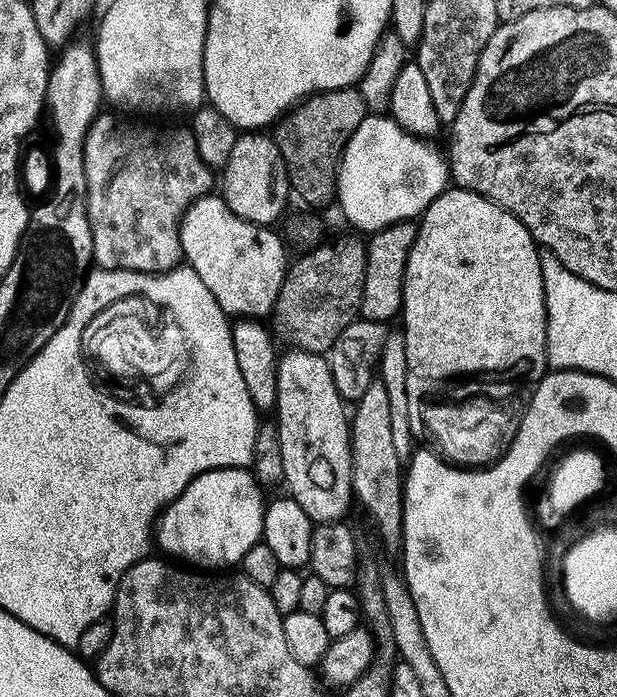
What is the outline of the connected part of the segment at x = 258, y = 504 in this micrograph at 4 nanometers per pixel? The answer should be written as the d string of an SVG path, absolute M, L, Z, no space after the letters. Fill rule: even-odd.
M247 467L211 468L189 482L181 496L176 497L158 517L154 528L154 540L169 557L181 556L192 566L203 566L208 570L220 570L223 564L239 565L250 546L261 543L264 535L265 489Z

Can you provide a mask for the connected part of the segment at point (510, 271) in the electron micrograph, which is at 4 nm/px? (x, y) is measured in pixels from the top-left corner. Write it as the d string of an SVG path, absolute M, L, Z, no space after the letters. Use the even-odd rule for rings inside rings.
M459 186L449 187L441 192L440 196L430 202L423 215L419 217L416 229L416 241L410 250L410 258L406 262L406 274L404 275L404 307L402 309L402 321L404 329L402 335L406 346L406 386L409 397L419 398L422 393L432 388L436 380L444 376L452 376L452 372L472 372L472 368L480 368L485 374L495 374L498 369L504 368L504 364L516 364L516 360L532 360L534 370L540 374L546 368L546 349L548 346L548 308L544 304L544 283L542 282L542 266L540 265L541 249L538 247L532 235L502 206L498 206L493 200L487 200L469 188Z

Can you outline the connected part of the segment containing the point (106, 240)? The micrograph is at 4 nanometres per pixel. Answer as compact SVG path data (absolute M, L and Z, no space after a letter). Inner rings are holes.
M97 115L84 139L84 205L92 235L92 258L96 268L131 272L169 272L181 263L180 219L196 200L214 188L214 172L199 154L196 138L187 127L159 132L119 124L112 116Z

